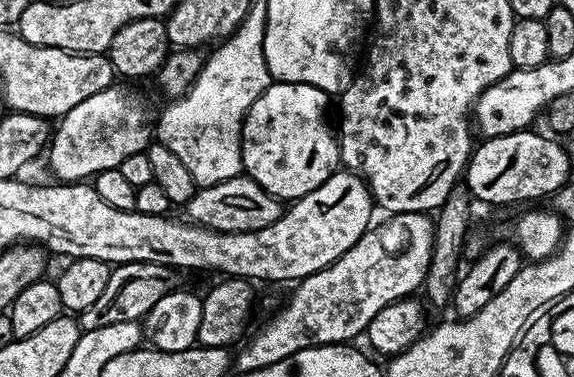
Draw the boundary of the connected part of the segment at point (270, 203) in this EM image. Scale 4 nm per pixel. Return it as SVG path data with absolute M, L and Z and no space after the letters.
M241 175L226 179L222 183L197 188L186 204L186 211L187 220L194 225L223 233L249 233L262 231L262 227L278 223L278 219L284 214L285 206L280 198L270 195L253 177Z

